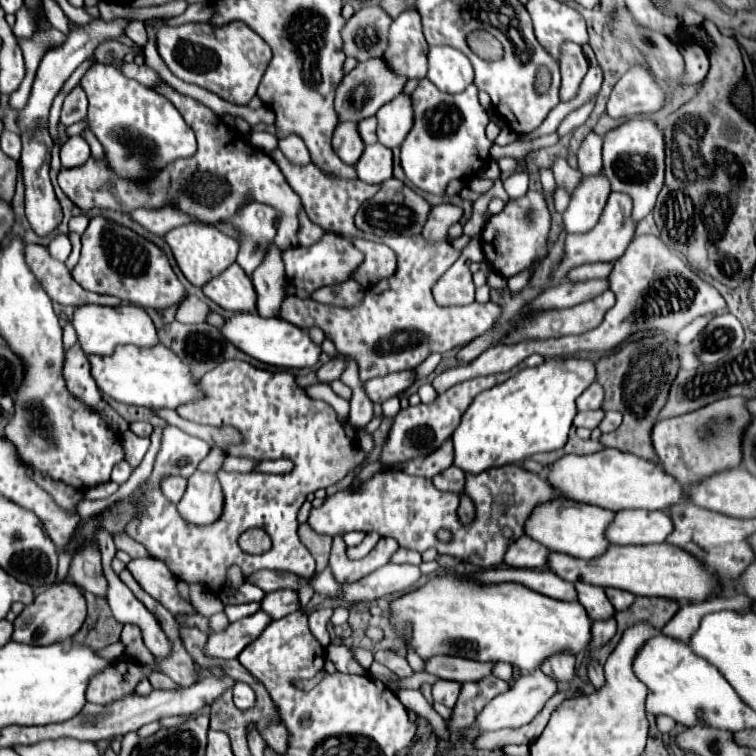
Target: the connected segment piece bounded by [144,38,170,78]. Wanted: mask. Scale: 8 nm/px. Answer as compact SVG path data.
M148 38L148 44L144 47L144 56L145 64L147 66L152 66L152 68L162 76L162 78L168 78L168 76L170 76L170 70L164 66L162 58L158 56L156 40Z

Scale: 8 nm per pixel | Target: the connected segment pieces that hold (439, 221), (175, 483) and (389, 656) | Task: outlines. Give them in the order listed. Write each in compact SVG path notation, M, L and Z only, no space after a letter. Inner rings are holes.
M438 204L432 208L428 222L422 230L422 236L428 242L446 242L448 240L448 228L456 222L460 222L460 218L464 216L464 210L456 204Z
M168 476L168 478L164 478L164 482L162 482L162 492L164 492L164 496L170 500L170 502L174 502L174 504L178 504L180 502L180 498L182 498L182 494L186 492L186 478L182 478L182 476Z
M380 650L380 652L374 654L374 660L380 662L380 664L384 664L386 668L390 668L390 670L392 670L394 674L398 674L398 676L404 676L404 678L412 676L412 668L408 666L406 658L398 656L398 654L394 654L394 652L384 652L384 650Z

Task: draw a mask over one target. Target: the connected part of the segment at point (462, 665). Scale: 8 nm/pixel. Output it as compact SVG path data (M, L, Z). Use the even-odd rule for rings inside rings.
M434 656L426 662L426 672L440 676L442 680L456 682L478 682L484 676L492 674L494 662L474 662L466 658L450 658L450 656Z

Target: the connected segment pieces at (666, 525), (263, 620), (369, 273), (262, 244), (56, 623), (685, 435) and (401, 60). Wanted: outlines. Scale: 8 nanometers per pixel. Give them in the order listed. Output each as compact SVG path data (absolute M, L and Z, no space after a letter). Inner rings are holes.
M618 510L606 538L610 544L660 544L672 532L672 522L660 510Z
M258 610L254 616L230 622L230 626L226 626L224 632L220 630L218 634L212 634L208 638L206 654L224 660L236 658L246 648L246 644L258 638L258 634L262 634L262 630L270 624L270 620L272 618L264 610Z
M352 240L358 250L364 254L364 264L354 272L354 280L362 286L370 288L374 282L380 282L382 278L390 278L396 270L396 254L378 242L368 240Z
M252 202L244 208L242 216L236 216L232 220L242 230L242 242L236 262L244 268L248 276L252 276L254 268L262 262L268 244L276 236L278 212L272 206Z
M66 580L60 584L54 584L46 590L42 590L36 600L22 610L22 614L14 622L14 642L22 644L36 644L36 646L48 646L56 642L64 642L72 638L86 620L86 598L82 594L82 588L74 582Z
M724 398L700 410L660 420L652 430L652 444L660 458L662 468L670 476L678 478L682 486L690 486L710 474L740 466L742 432L750 422L750 414L744 404L746 398Z
M414 10L402 12L390 26L384 60L396 74L420 80L426 76L426 50L420 14Z

